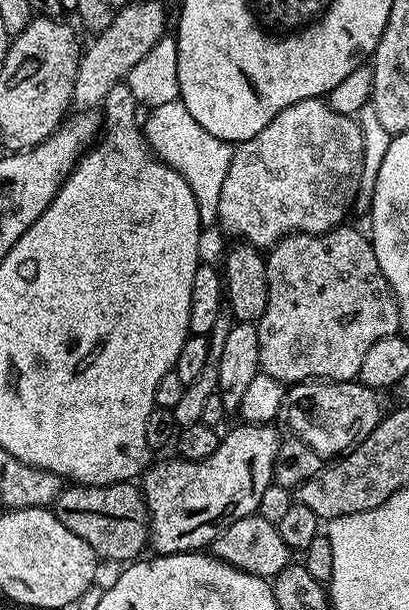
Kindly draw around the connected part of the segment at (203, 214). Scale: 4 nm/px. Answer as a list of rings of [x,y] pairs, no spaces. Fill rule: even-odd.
[[[177,100],[170,104],[158,104],[151,107],[152,127],[147,127],[146,137],[153,154],[174,172],[178,172],[190,184],[198,204],[198,216],[201,227],[215,227],[218,219],[218,200],[222,196],[222,180],[226,180],[226,172],[230,172],[230,160],[234,149],[233,143],[218,140],[218,136],[210,136],[194,116],[190,116],[184,103]]]

